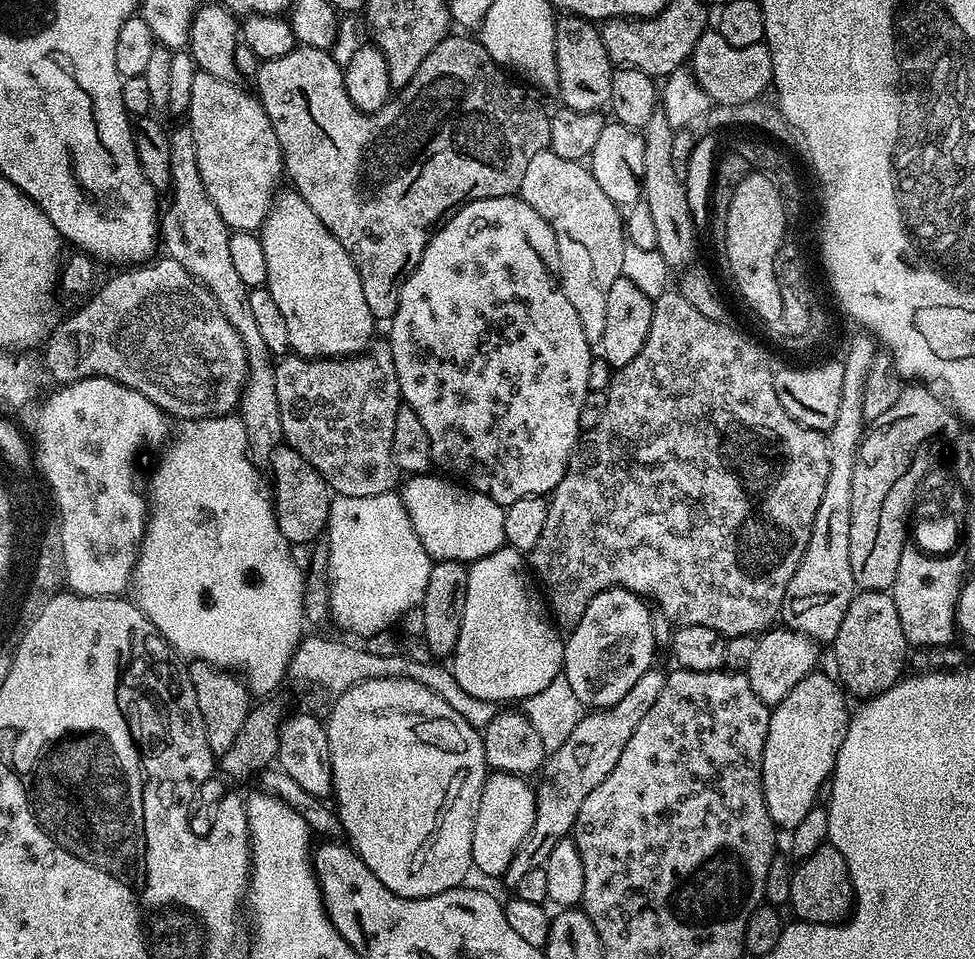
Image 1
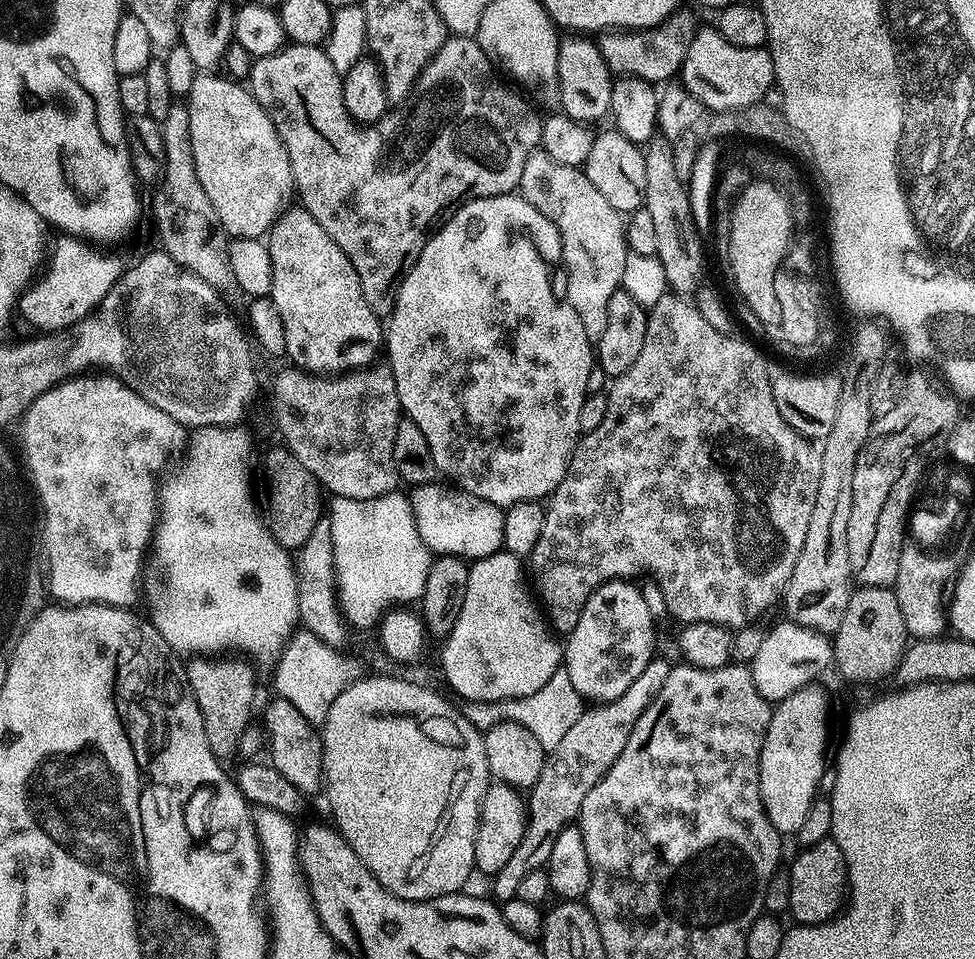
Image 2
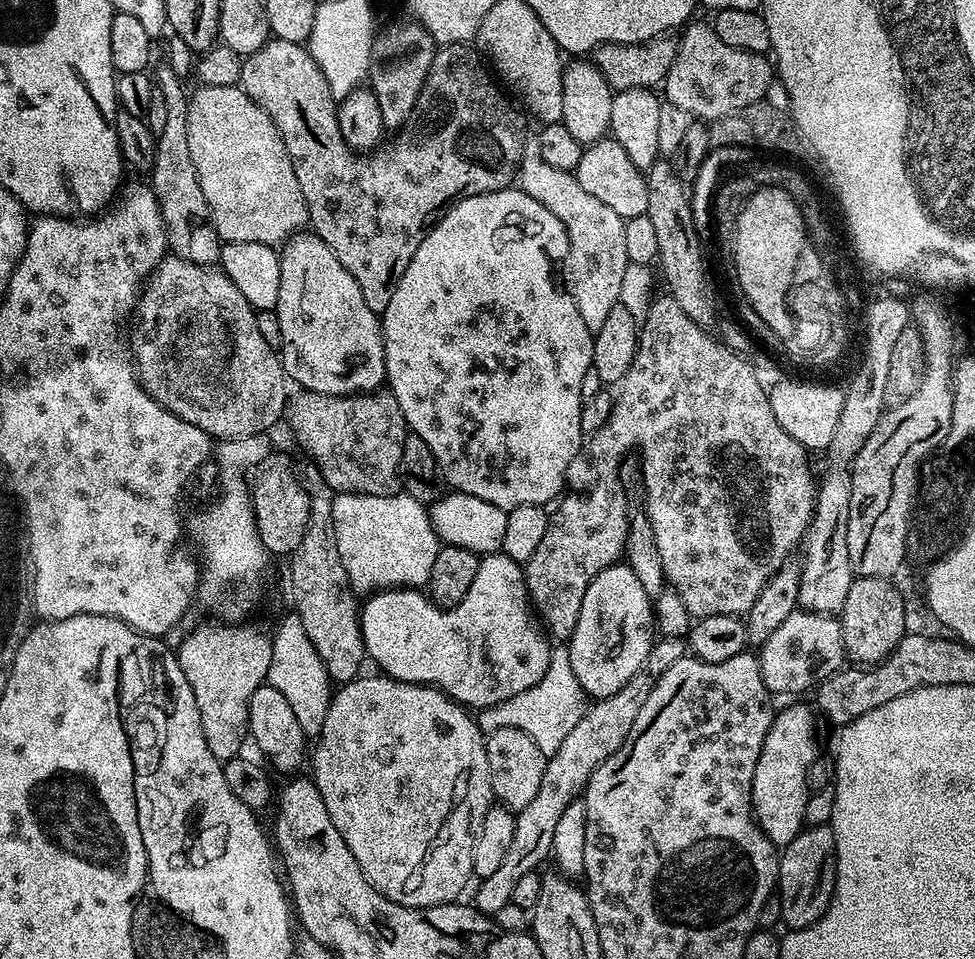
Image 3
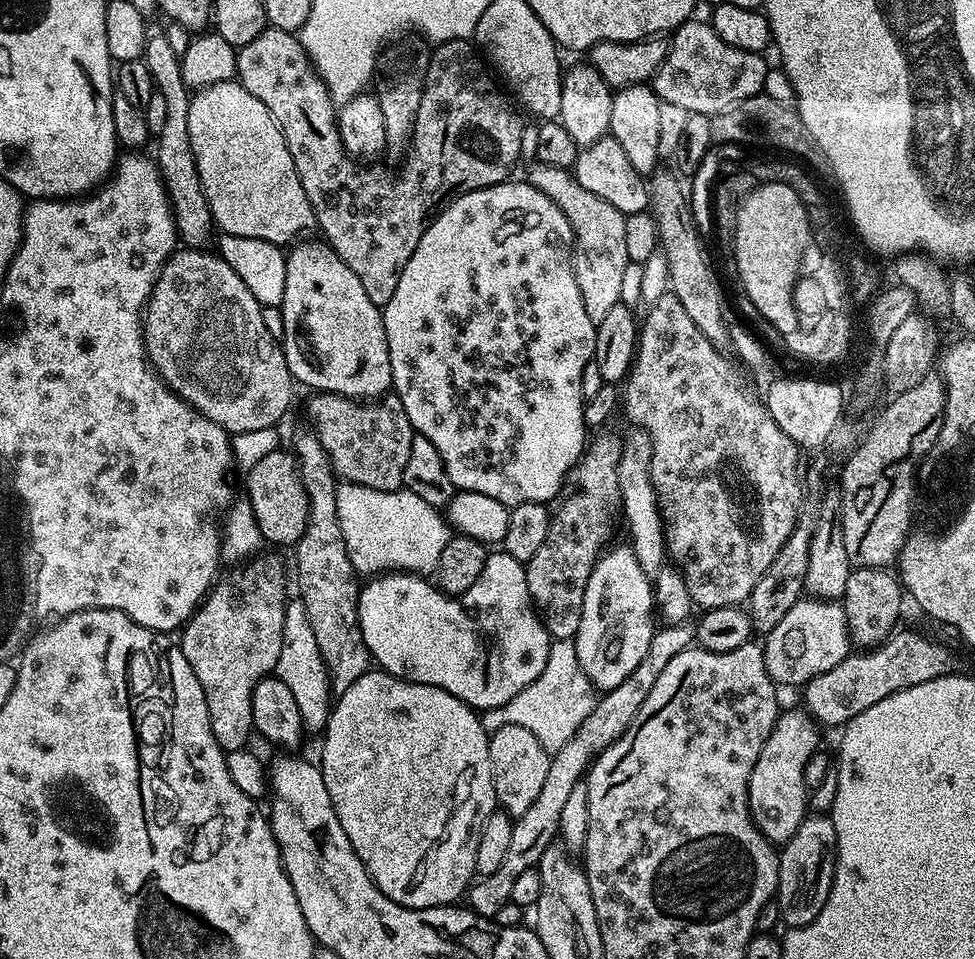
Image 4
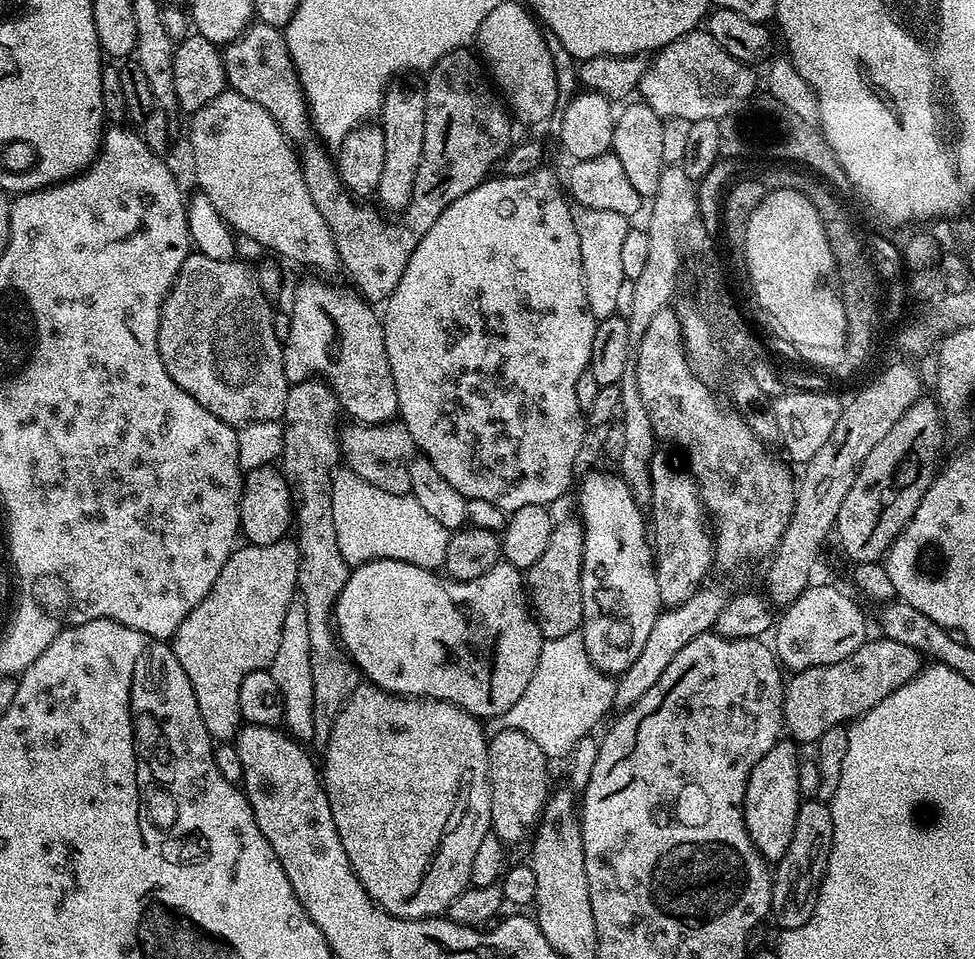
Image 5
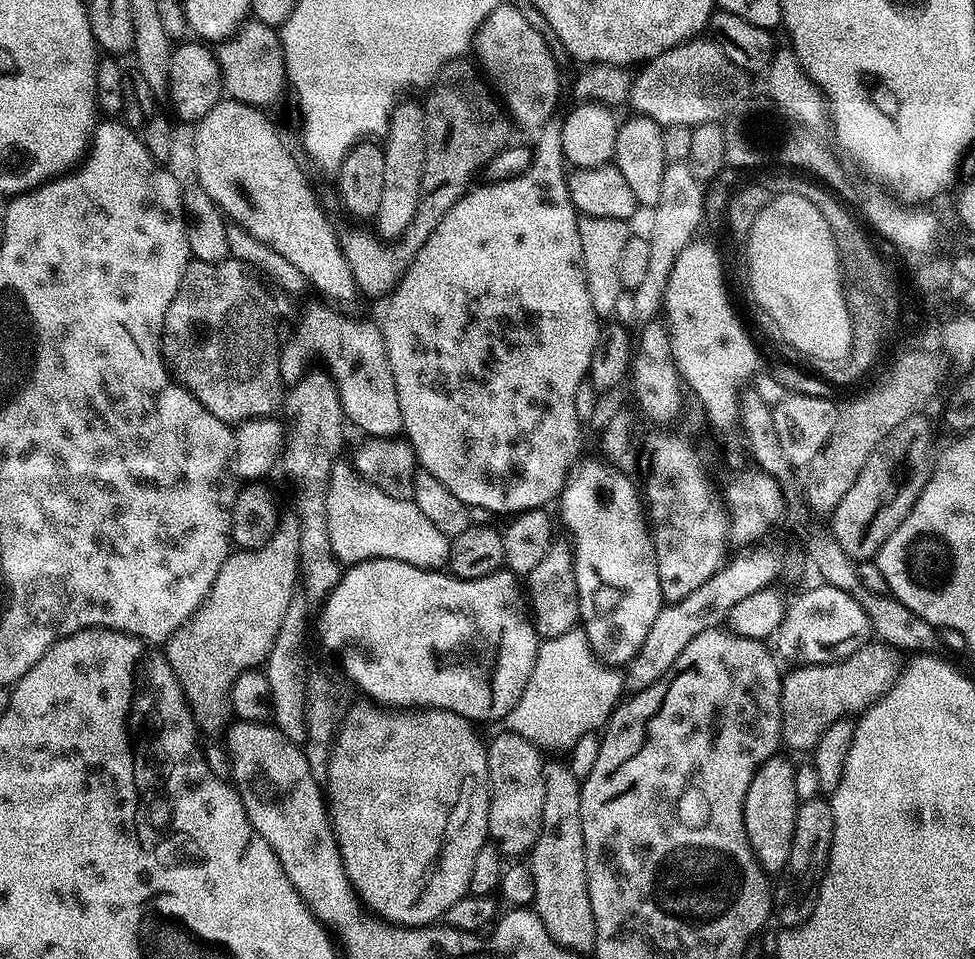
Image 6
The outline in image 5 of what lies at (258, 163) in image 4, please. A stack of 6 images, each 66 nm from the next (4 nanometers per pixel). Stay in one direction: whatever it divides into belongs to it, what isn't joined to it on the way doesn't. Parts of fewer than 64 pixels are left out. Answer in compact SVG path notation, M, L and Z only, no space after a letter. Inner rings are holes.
M226 90L222 94L218 94L218 98L214 98L214 102L208 102L206 106L202 106L202 110L191 113L192 129L188 132L188 140L192 143L192 164L196 167L196 180L199 191L204 193L206 198L210 198L210 202L218 210L218 214L233 233L249 236L254 238L254 242L258 242L269 253L277 252L280 256L285 256L288 260L293 260L296 264L305 264L308 268L317 268L317 273L328 274L324 272L337 271L340 268L340 255L336 249L334 238L330 234L330 226L326 226L326 218L322 218L322 214L318 214L318 206L314 206L314 198L310 198L310 190L306 190L306 178L300 169L300 156L290 143L283 130L278 126L278 122L274 122L274 118L266 109L258 102L250 102L250 98L246 98L237 92Z

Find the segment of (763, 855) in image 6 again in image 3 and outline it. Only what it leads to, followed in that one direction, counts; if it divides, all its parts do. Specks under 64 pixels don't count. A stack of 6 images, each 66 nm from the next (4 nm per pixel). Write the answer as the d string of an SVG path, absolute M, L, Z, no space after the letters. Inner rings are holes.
M792 704L775 713L772 725L762 742L762 750L758 754L758 766L754 766L754 782L752 783L752 814L756 817L770 842L783 846L794 842L794 838L805 827L804 811L810 795L808 788L808 771L816 764L816 755L820 752L820 744L816 741L816 716L817 713L807 708L804 704Z

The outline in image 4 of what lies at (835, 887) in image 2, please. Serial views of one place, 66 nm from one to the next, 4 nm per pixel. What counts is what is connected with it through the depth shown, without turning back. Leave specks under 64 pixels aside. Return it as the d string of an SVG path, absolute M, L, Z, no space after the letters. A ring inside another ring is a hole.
M812 814L798 826L794 838L790 838L778 852L780 857L780 873L774 901L780 908L780 919L788 928L801 928L818 918L826 898L830 894L830 886L836 869L836 835L831 819L824 814Z

